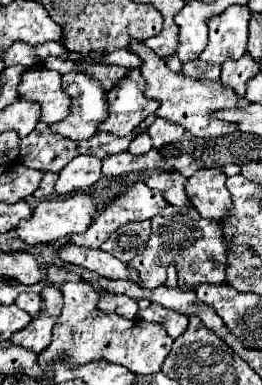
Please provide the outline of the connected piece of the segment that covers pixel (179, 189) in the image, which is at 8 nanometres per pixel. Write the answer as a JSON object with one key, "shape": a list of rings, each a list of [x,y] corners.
{"shape":[[[159,172],[159,174],[151,174],[145,184],[149,188],[157,188],[161,190],[163,198],[167,198],[169,204],[173,206],[189,206],[191,200],[187,198],[187,192],[185,192],[185,182],[187,178],[183,178],[181,174],[171,174],[171,172]]]}

